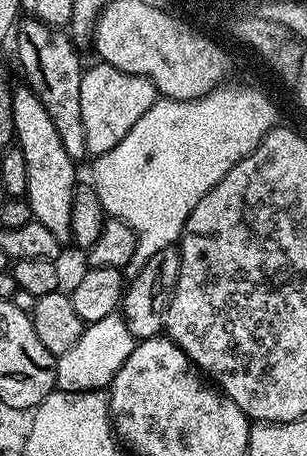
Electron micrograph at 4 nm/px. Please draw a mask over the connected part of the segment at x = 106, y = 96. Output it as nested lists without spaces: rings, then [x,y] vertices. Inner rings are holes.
[[[97,62],[94,68],[86,67],[81,74],[79,107],[83,113],[83,134],[87,138],[86,153],[99,157],[107,150],[115,150],[127,133],[159,98],[157,87],[139,74],[127,74],[115,66]]]

